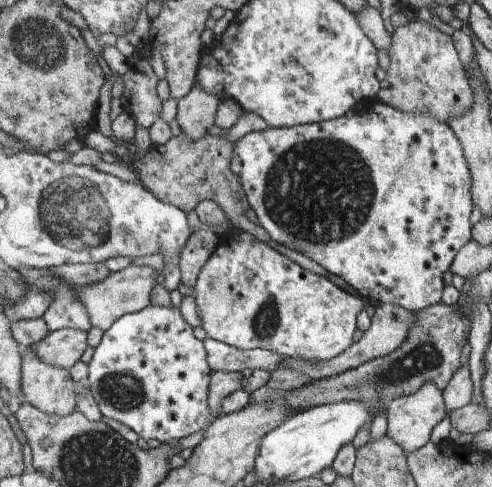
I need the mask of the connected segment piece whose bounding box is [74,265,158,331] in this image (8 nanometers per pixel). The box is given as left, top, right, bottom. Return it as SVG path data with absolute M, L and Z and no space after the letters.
M132 265L124 270L113 272L110 274L110 278L104 278L96 284L74 286L74 292L76 292L78 300L82 300L82 304L86 304L86 310L88 310L93 326L108 331L121 316L140 312L149 306L150 292L158 284L157 279L156 273L152 271L150 266Z

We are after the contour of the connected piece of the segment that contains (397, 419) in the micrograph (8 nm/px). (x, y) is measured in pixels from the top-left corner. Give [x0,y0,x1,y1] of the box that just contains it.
[386,380,450,454]

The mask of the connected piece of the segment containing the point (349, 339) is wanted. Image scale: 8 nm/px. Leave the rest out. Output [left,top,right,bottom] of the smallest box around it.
[193,229,364,360]

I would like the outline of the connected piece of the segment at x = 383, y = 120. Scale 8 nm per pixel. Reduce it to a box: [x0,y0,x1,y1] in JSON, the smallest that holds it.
[232,102,473,311]

